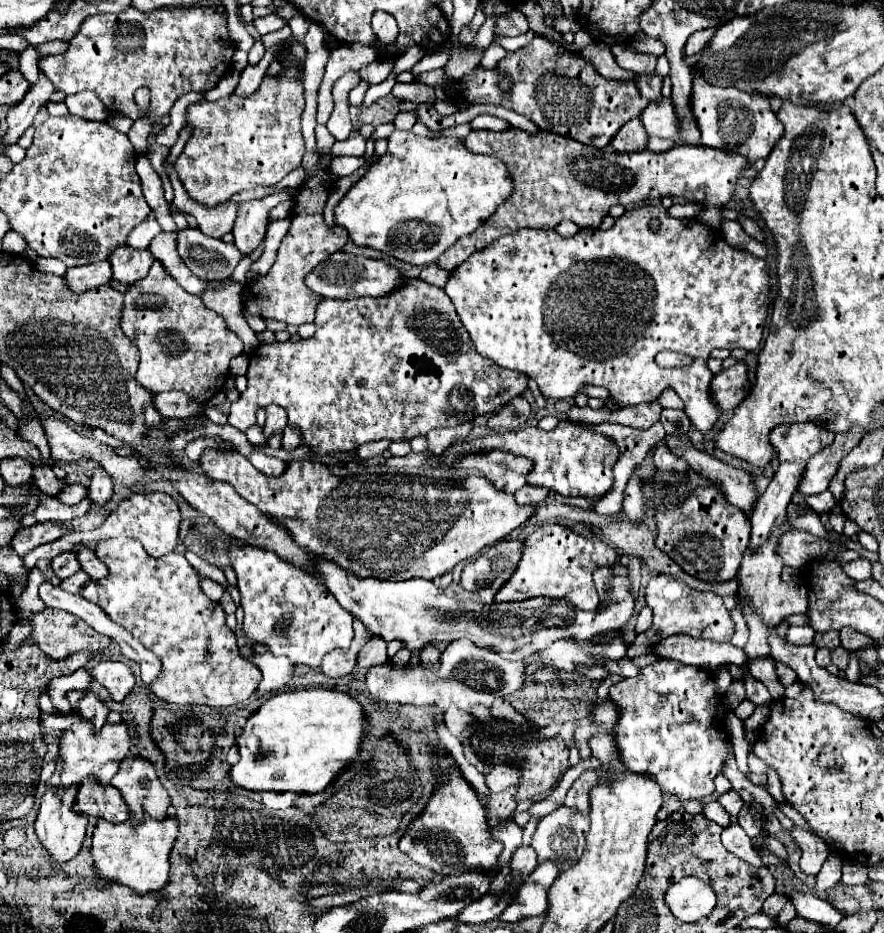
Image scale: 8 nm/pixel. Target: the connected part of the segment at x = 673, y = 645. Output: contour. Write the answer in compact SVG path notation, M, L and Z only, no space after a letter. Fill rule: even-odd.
M670 636L652 648L654 656L658 658L674 658L684 664L700 666L702 670L714 670L722 664L736 664L746 666L748 656L742 648L732 646L730 642L706 642L694 640L690 636Z

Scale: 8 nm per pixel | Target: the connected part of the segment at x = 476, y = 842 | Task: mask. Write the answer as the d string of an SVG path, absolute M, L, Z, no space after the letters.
M438 760L442 766L442 780L446 782L442 788L438 788L422 816L418 816L410 828L408 834L400 840L400 850L406 852L416 864L434 870L440 876L448 876L454 872L464 872L472 866L492 868L496 866L496 860L502 852L502 842L494 840L490 834L490 828L486 824L486 812L484 804L480 802L478 794L472 790L472 786L462 778L456 764L450 764L448 760Z

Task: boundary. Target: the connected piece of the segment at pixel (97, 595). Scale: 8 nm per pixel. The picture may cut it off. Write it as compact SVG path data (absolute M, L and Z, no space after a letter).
M110 538L96 546L98 558L110 568L110 576L100 582L90 582L80 592L86 600L98 604L112 621L124 626L134 634L148 650L152 650L162 662L162 676L150 684L156 698L176 704L208 704L208 706L230 706L244 702L254 694L258 686L260 668L250 660L242 658L238 652L236 636L226 626L226 614L220 604L212 602L200 588L200 576L184 558L184 554L172 552L162 558L152 558L146 554L138 540L130 538Z

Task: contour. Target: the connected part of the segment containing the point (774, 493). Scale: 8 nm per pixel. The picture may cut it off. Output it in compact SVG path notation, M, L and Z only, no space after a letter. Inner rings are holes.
M802 422L802 424L784 424L784 426L776 426L770 432L770 444L774 446L776 454L778 454L778 470L772 478L772 482L768 484L766 492L758 498L754 512L750 514L750 522L752 522L752 534L750 534L750 550L756 552L772 534L774 528L778 528L784 520L786 520L786 506L790 504L790 498L798 492L802 474L806 470L808 458L812 458L814 454L818 454L822 448L826 448L834 438L834 432L826 432L826 428L822 428L820 424L814 422Z

